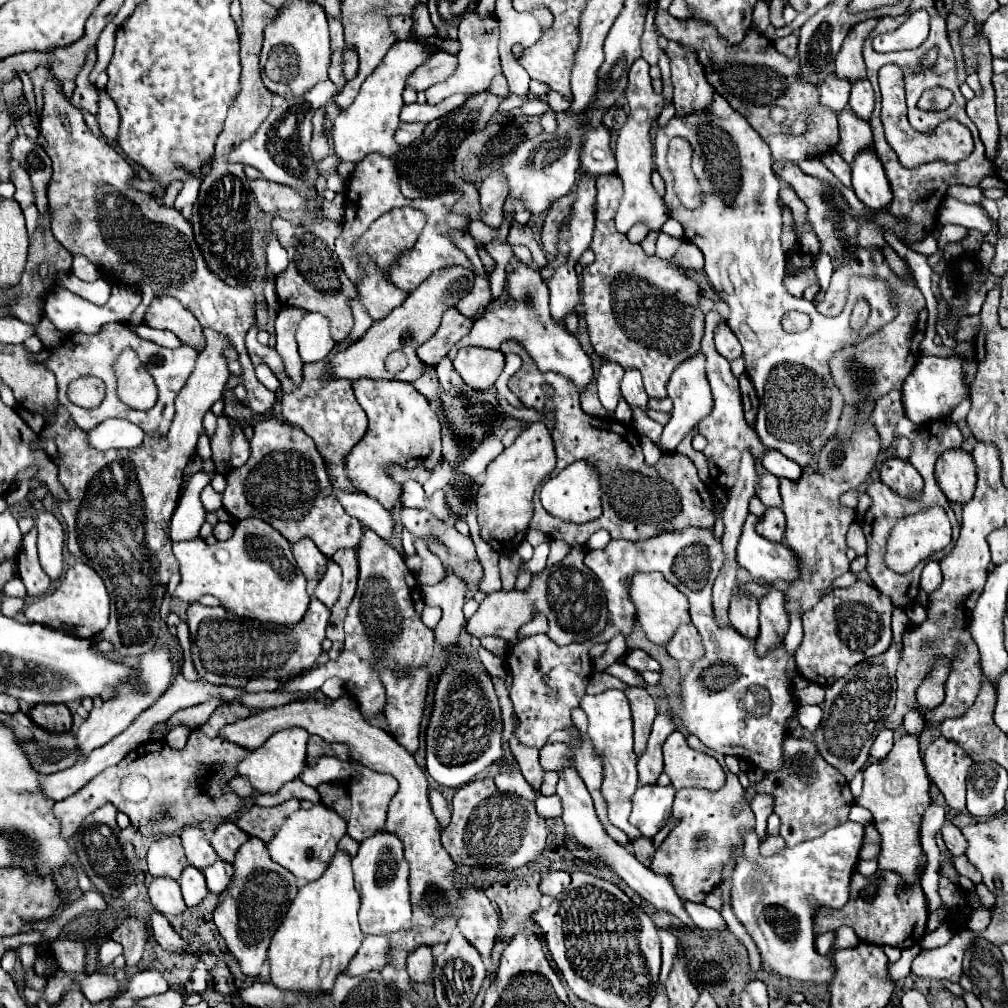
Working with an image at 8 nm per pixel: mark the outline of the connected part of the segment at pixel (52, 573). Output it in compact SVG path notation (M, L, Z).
M43 506L37 508L37 530L39 530L39 560L43 564L43 570L49 574L51 580L57 580L63 572L63 542L65 532L61 522L47 512Z

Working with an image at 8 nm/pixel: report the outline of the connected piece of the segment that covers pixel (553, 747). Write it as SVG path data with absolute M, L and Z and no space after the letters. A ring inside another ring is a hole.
M545 744L541 748L541 766L543 770L563 768L563 744Z

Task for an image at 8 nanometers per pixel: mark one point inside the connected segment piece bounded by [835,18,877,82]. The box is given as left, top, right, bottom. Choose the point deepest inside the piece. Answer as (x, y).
(849, 64)

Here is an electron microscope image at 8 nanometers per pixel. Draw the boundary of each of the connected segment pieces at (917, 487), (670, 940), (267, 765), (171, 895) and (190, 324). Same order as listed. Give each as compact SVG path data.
M889 454L889 458L881 464L879 476L883 484L899 492L901 496L919 496L919 492L923 490L923 478L919 476L919 472L915 472L911 462L901 460L895 454Z
M668 928L658 929L658 934L661 942L662 964L657 988L661 990L661 988L664 988L665 980L673 966L674 957L677 951L677 939Z
M285 728L267 738L263 746L251 750L249 756L235 766L235 776L245 776L251 782L251 786L261 794L277 794L287 782L293 782L295 778L301 776L307 760L307 740L309 740L307 730Z
M153 878L149 884L149 898L155 910L161 914L181 914L185 910L185 902L181 898L179 882L173 878Z
M169 296L155 298L149 304L149 308L145 312L145 324L149 324L151 328L171 330L185 344L191 344L191 346L197 346L197 344L205 342L203 328L199 326L195 316L191 316L191 312L187 312L179 304L179 300L169 298Z

